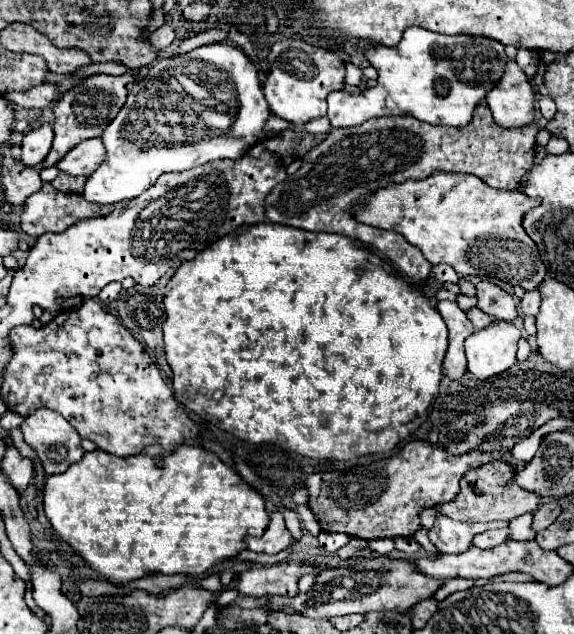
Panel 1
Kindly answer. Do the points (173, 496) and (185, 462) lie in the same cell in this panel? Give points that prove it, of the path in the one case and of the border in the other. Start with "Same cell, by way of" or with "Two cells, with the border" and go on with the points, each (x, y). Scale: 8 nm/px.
Same cell, by way of (190, 481)

